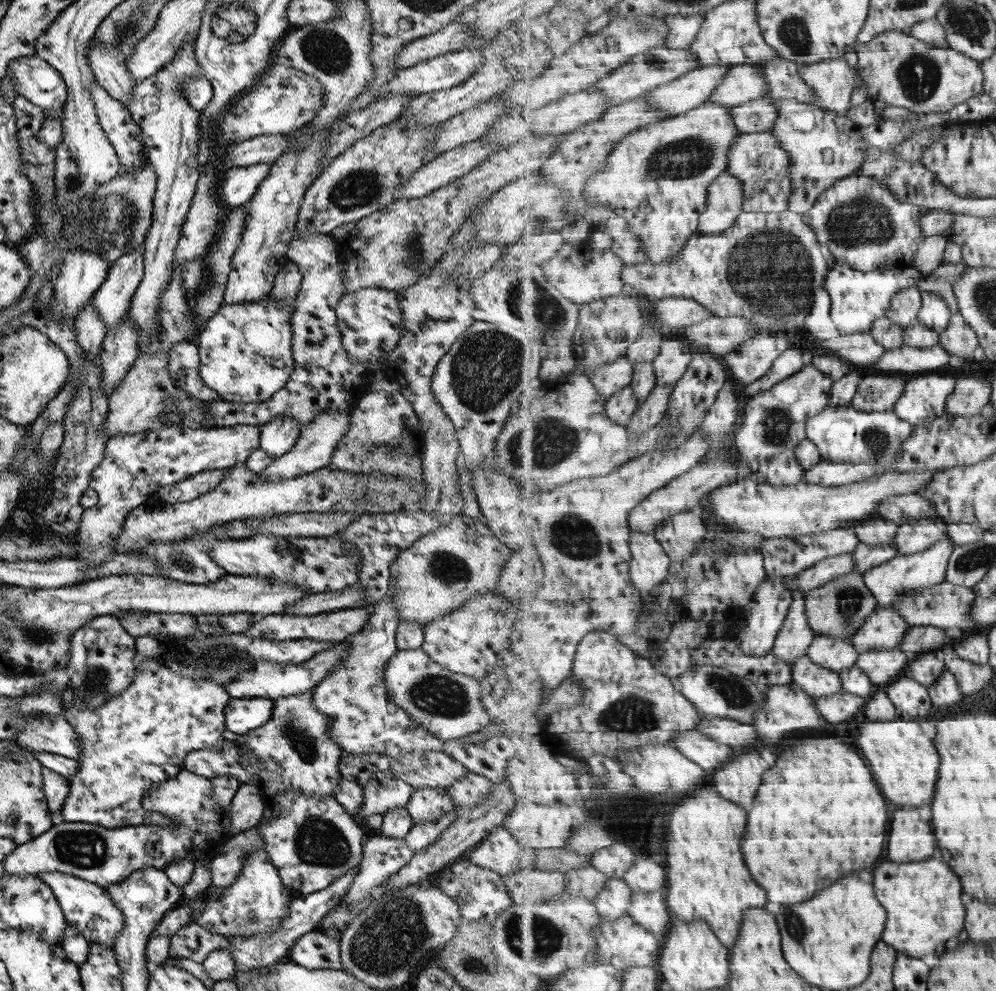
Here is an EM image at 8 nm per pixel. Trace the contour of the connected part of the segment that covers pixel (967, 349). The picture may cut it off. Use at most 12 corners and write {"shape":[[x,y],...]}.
{"shape":[[960,310],[940,343],[953,356],[970,357],[980,344]]}

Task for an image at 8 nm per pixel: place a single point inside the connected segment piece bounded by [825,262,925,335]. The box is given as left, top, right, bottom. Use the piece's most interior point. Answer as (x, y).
(858, 298)

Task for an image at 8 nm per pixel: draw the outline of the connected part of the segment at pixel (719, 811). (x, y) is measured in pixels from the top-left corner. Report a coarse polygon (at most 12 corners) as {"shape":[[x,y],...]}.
{"shape":[[711,783],[667,816],[666,901],[729,950],[767,906],[747,810]]}

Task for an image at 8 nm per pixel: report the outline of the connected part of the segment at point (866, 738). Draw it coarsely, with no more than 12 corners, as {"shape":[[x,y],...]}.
{"shape":[[919,720],[863,724],[883,794],[934,802],[942,756]]}

